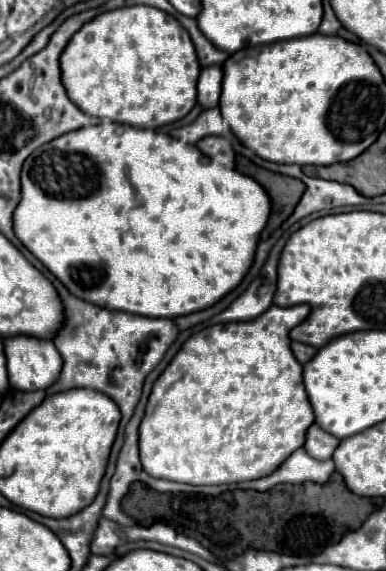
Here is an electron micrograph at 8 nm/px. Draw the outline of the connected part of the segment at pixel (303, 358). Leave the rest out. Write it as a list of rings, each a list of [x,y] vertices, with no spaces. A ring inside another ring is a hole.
[[[291,342],[291,350],[293,350],[295,358],[297,358],[301,364],[305,364],[307,360],[311,360],[311,358],[315,356],[315,352],[317,352],[313,346],[307,346],[307,344],[301,344],[301,342]]]

